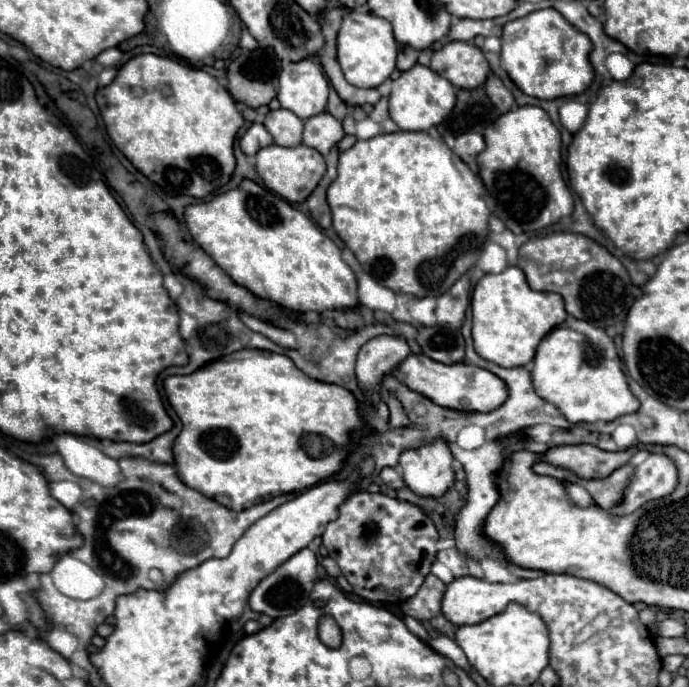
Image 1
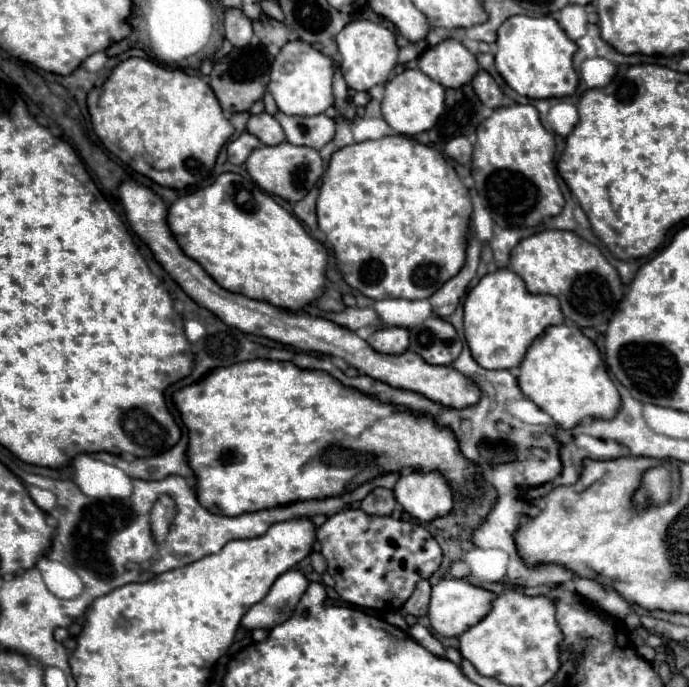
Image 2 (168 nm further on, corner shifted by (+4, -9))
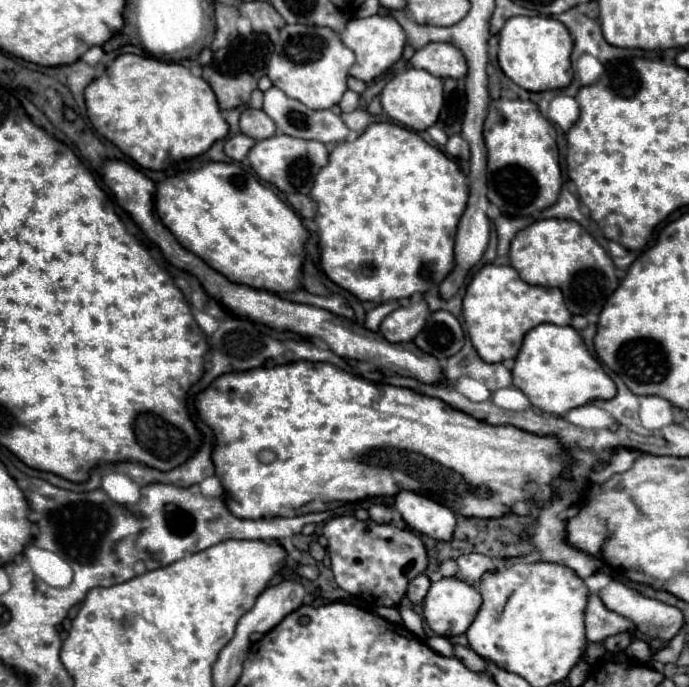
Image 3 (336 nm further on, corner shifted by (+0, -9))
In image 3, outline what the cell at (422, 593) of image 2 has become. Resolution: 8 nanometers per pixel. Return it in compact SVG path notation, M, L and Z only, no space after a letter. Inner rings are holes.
M419 574L417 578L413 578L413 580L409 582L409 588L407 588L407 598L409 598L413 604L423 602L423 598L425 598L425 594L427 594L429 586L431 586L429 578L427 578L425 574Z

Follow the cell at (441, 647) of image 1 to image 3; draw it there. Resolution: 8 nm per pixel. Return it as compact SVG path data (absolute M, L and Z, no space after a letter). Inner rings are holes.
M399 604L399 614L401 614L401 618L403 618L403 624L405 624L413 634L417 634L421 640L425 640L425 634L423 634L423 620L421 620L421 616L415 614L409 606L403 606L403 604Z

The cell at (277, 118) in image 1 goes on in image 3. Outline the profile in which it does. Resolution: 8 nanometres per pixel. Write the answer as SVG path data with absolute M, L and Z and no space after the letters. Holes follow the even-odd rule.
M245 108L241 112L239 118L239 128L245 136L251 136L253 140L259 138L269 138L271 134L277 132L275 124L271 122L271 118L263 112L263 110L255 110L255 108Z

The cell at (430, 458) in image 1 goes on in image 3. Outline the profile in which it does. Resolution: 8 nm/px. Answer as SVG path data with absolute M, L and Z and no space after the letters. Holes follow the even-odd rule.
M401 490L395 496L395 508L411 530L441 542L449 542L453 538L455 514L447 510L447 506L439 506L421 494Z

